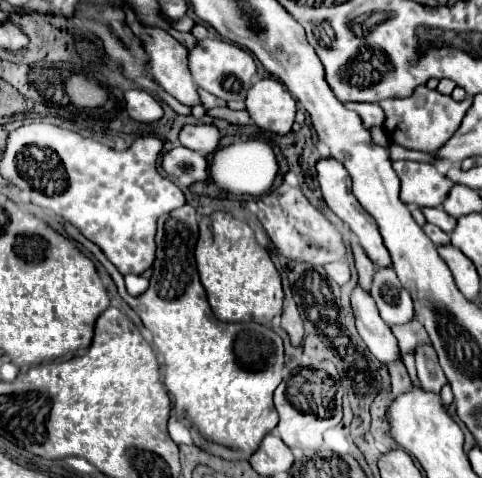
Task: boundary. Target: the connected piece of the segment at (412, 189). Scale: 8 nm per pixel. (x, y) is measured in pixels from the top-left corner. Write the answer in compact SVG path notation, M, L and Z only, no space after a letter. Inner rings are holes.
M399 160L393 162L393 170L401 180L401 200L419 208L441 206L455 184L451 178L437 172L433 164L425 162Z

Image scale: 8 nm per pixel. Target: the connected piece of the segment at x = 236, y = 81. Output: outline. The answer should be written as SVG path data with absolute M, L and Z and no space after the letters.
M221 38L197 40L197 44L187 54L187 66L193 76L193 82L199 88L215 94L217 98L221 98L225 102L231 102L231 100L243 102L247 96L247 90L251 88L251 84L255 80L253 56L249 52L245 52L243 48L239 48L227 40L221 40Z

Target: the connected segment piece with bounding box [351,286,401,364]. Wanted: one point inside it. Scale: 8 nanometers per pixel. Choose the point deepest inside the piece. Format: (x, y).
(376, 334)

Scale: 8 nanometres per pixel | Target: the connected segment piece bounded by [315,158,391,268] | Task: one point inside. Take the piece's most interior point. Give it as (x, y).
(336, 187)

